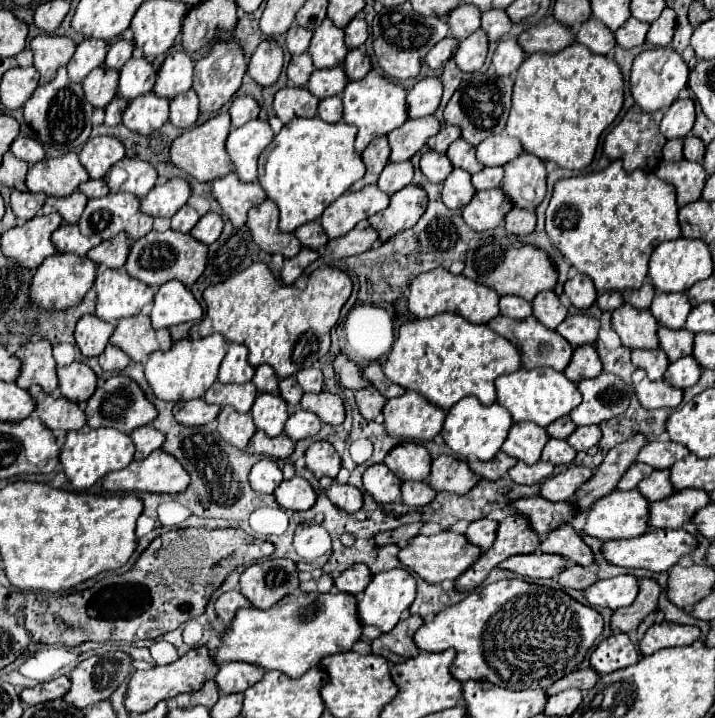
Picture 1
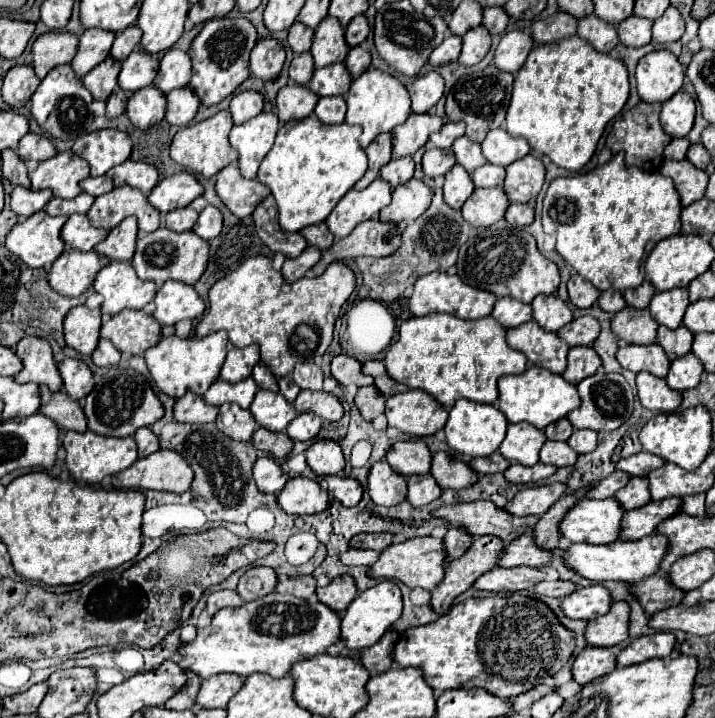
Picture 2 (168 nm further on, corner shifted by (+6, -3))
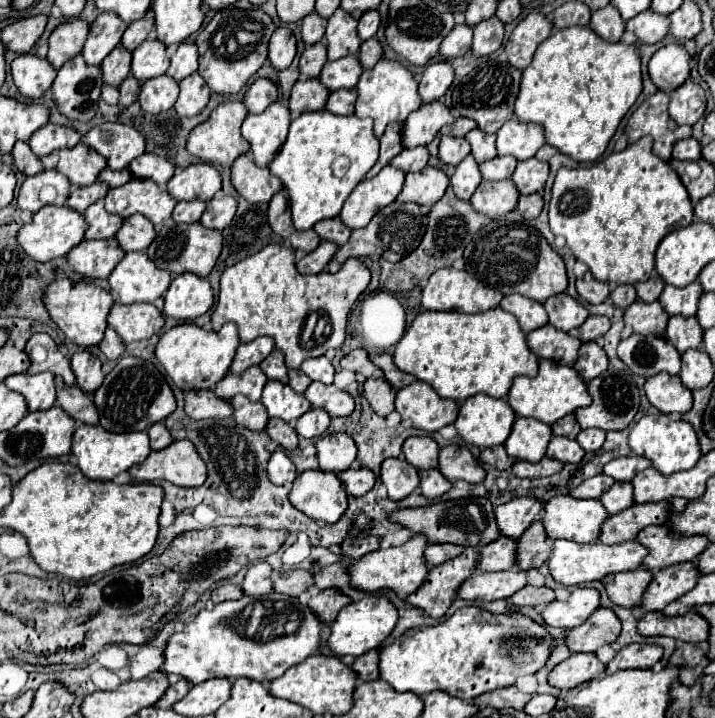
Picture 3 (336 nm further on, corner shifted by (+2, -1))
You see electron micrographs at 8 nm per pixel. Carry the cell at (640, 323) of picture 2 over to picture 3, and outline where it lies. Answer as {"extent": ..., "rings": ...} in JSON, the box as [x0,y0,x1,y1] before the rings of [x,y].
{"extent":[624,302,668,336],"rings":[[[634,302],[626,308],[624,312],[624,324],[632,326],[636,334],[654,334],[654,336],[664,336],[668,314],[662,310],[660,302],[644,304],[644,302]]]}

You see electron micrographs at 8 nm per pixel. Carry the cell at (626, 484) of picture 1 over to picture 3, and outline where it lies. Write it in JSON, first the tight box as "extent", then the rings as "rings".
{"extent":[570,474,614,498],"rings":[[[598,474],[594,478],[584,480],[578,488],[574,488],[570,494],[574,498],[600,498],[600,494],[604,494],[606,490],[610,490],[614,486],[614,478],[608,478],[606,474]]]}

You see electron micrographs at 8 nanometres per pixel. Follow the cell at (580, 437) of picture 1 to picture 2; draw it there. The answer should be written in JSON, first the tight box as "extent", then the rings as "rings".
{"extent":[568,430,598,454],"rings":[[[574,430],[568,444],[578,454],[586,454],[586,452],[596,448],[596,440],[598,440],[598,436],[594,430]]]}

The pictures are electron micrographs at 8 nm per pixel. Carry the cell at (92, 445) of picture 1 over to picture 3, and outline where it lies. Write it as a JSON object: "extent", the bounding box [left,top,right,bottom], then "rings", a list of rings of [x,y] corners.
{"extent":[72,424,150,480],"rings":[[[80,424],[74,430],[72,438],[72,454],[78,460],[78,468],[88,476],[90,480],[112,480],[120,472],[126,472],[130,466],[140,464],[150,454],[148,446],[148,434],[146,432],[130,432],[130,434],[112,434],[106,432],[102,426],[88,426]]]}

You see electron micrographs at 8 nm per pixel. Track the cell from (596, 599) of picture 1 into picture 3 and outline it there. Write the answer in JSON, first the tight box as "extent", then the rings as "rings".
{"extent":[542,586,600,628],"rings":[[[584,586],[584,588],[576,588],[564,602],[554,600],[546,604],[546,608],[542,610],[542,618],[544,624],[548,626],[574,628],[586,622],[586,618],[598,608],[600,608],[600,592],[596,588]]]}

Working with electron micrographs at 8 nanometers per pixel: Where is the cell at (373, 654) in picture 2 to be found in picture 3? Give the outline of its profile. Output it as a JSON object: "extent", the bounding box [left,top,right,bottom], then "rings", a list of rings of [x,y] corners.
{"extent":[352,650,380,680],"rings":[[[370,650],[370,652],[366,652],[366,654],[362,654],[362,656],[358,656],[354,660],[352,668],[360,674],[362,680],[376,680],[376,678],[380,678],[380,666],[378,666],[380,656],[378,654],[380,654],[378,650]]]}

